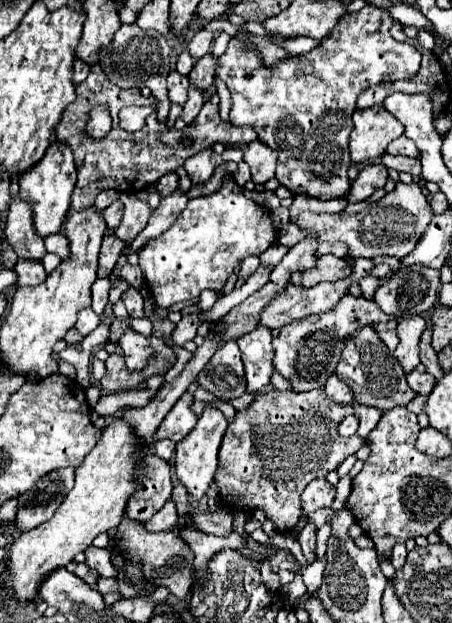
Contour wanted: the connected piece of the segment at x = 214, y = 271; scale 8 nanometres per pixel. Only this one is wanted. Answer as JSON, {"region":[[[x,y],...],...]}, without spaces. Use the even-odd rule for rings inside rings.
{"region":[[[233,180],[211,196],[189,200],[187,208],[159,238],[139,252],[139,266],[157,306],[173,306],[197,298],[203,290],[223,290],[235,266],[247,256],[259,256],[277,240],[271,214],[245,198]]]}

